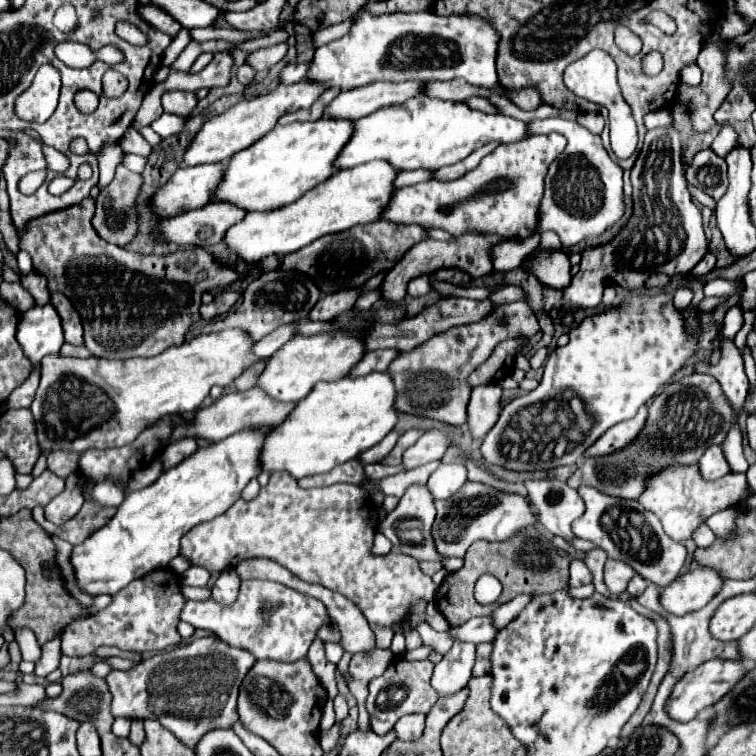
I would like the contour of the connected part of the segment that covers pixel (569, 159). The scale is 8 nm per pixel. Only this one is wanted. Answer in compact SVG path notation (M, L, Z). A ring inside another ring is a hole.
M532 121L528 123L527 137L544 135L552 131L562 133L568 139L568 145L564 153L548 169L544 197L538 209L536 231L554 231L562 241L562 249L570 249L588 237L602 235L608 227L622 219L626 209L622 193L622 167L610 159L608 151L602 147L600 137L590 133L576 121Z

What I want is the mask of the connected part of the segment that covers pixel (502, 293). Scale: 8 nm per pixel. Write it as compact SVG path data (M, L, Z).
M508 285L508 287L504 287L504 289L500 289L500 291L496 291L492 297L490 297L492 301L496 301L496 305L504 305L504 303L512 303L512 301L528 301L528 295L526 295L526 291L518 285L518 287L514 287L514 285Z

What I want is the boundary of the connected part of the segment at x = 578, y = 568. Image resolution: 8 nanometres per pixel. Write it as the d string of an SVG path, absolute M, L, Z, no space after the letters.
M574 559L570 565L570 587L580 587L586 583L592 583L592 573L582 561Z

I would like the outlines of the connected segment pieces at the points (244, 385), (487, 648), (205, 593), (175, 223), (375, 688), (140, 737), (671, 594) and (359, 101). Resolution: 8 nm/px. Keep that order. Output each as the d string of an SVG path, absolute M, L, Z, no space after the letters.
M256 361L254 365L250 365L250 367L234 381L234 385L238 387L238 391L246 391L246 389L258 385L258 377L260 377L260 373L264 371L264 367L266 367L266 361Z
M482 643L482 645L478 645L474 675L484 675L484 673L488 673L488 669L490 669L490 653L492 653L492 643Z
M182 585L180 593L186 599L196 599L196 601L206 601L210 597L210 589L208 587L186 587L186 585Z
M214 201L202 209L192 209L188 213L164 219L158 235L164 241L210 247L220 243L224 233L244 217L244 209L236 209L236 205L228 205L226 201Z
M396 655L392 659L390 667L380 677L370 681L370 685L368 685L370 695L366 701L366 709L370 713L374 733L386 735L400 717L408 715L408 713L428 713L430 711L430 707L438 699L438 693L430 685L432 669L434 669L434 663L428 659L426 661L408 661L402 655Z
M132 721L132 731L130 731L130 737L128 737L136 747L140 747L144 743L144 725L142 721Z
M698 567L662 589L660 601L668 613L686 615L702 609L720 591L722 575L712 567Z
M372 81L360 89L342 91L324 111L324 117L340 117L340 119L358 119L368 113L374 113L380 107L400 105L416 95L424 93L424 85L420 81Z

